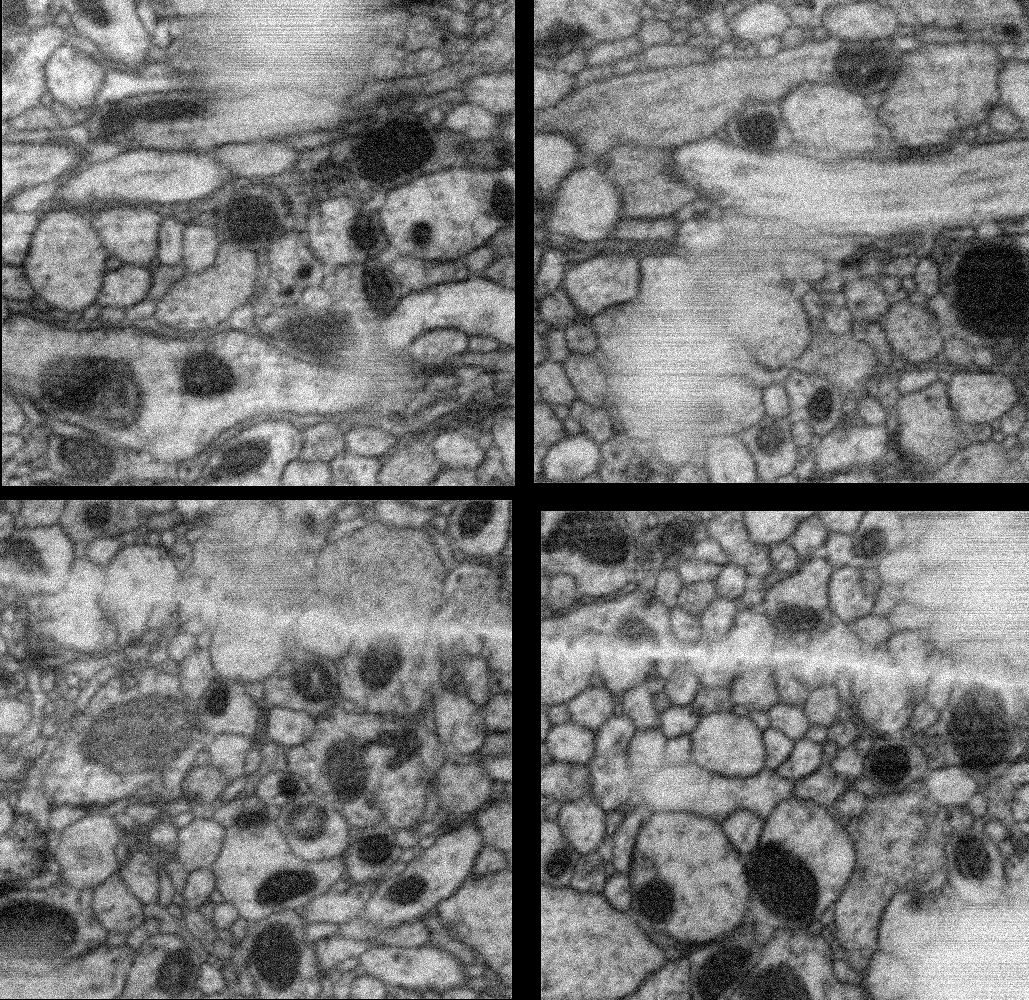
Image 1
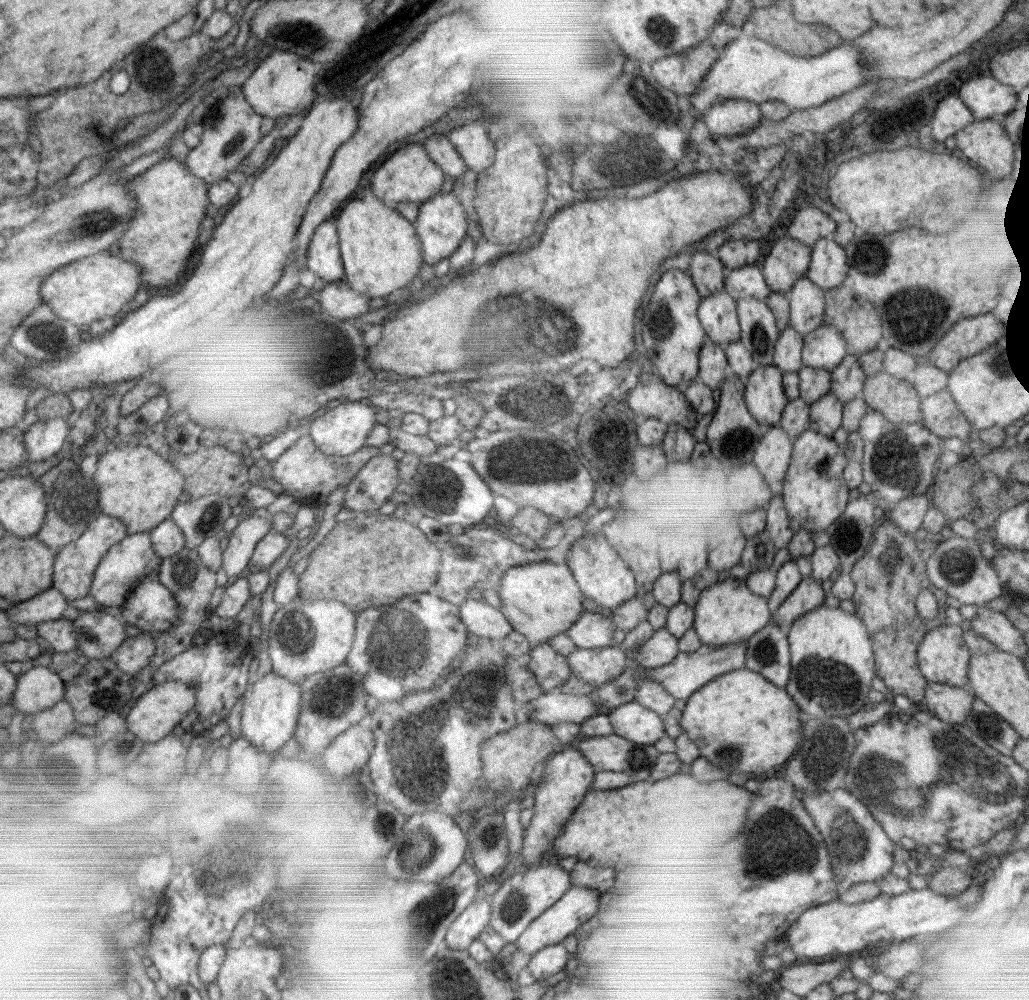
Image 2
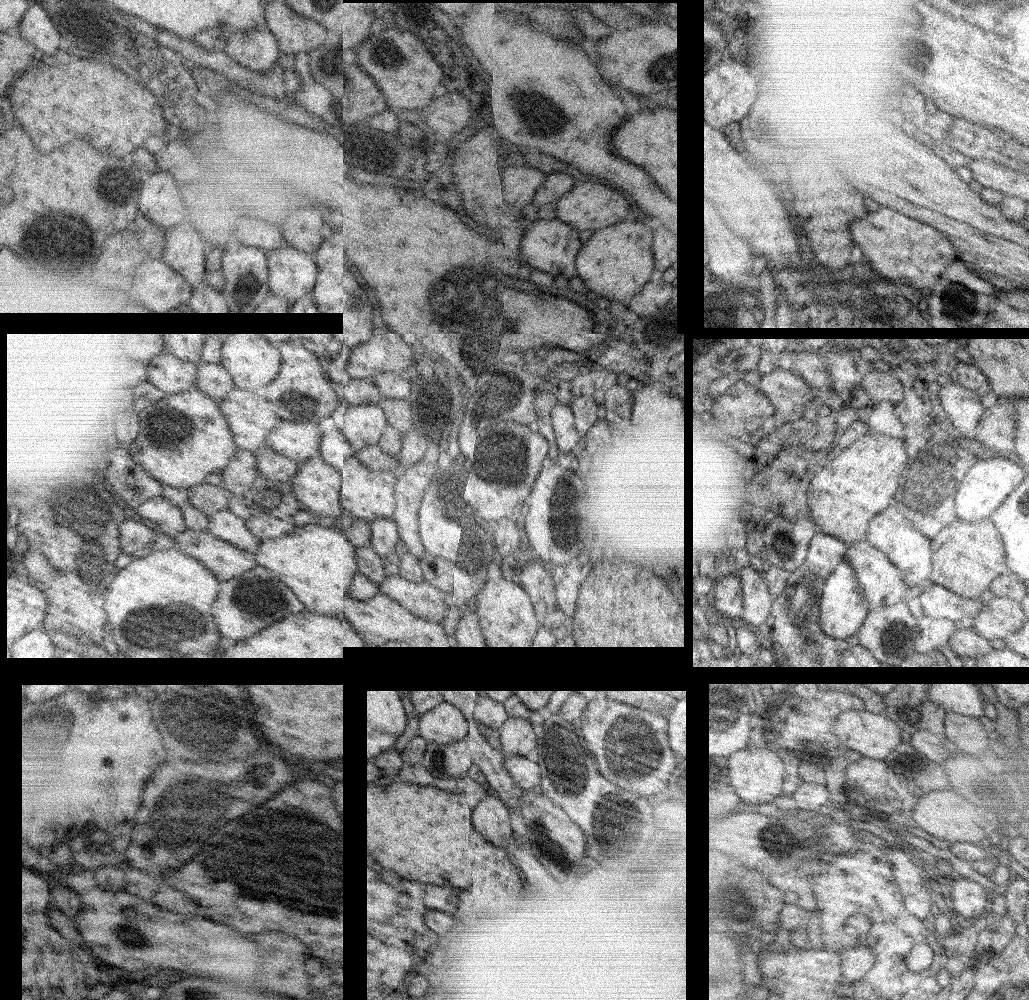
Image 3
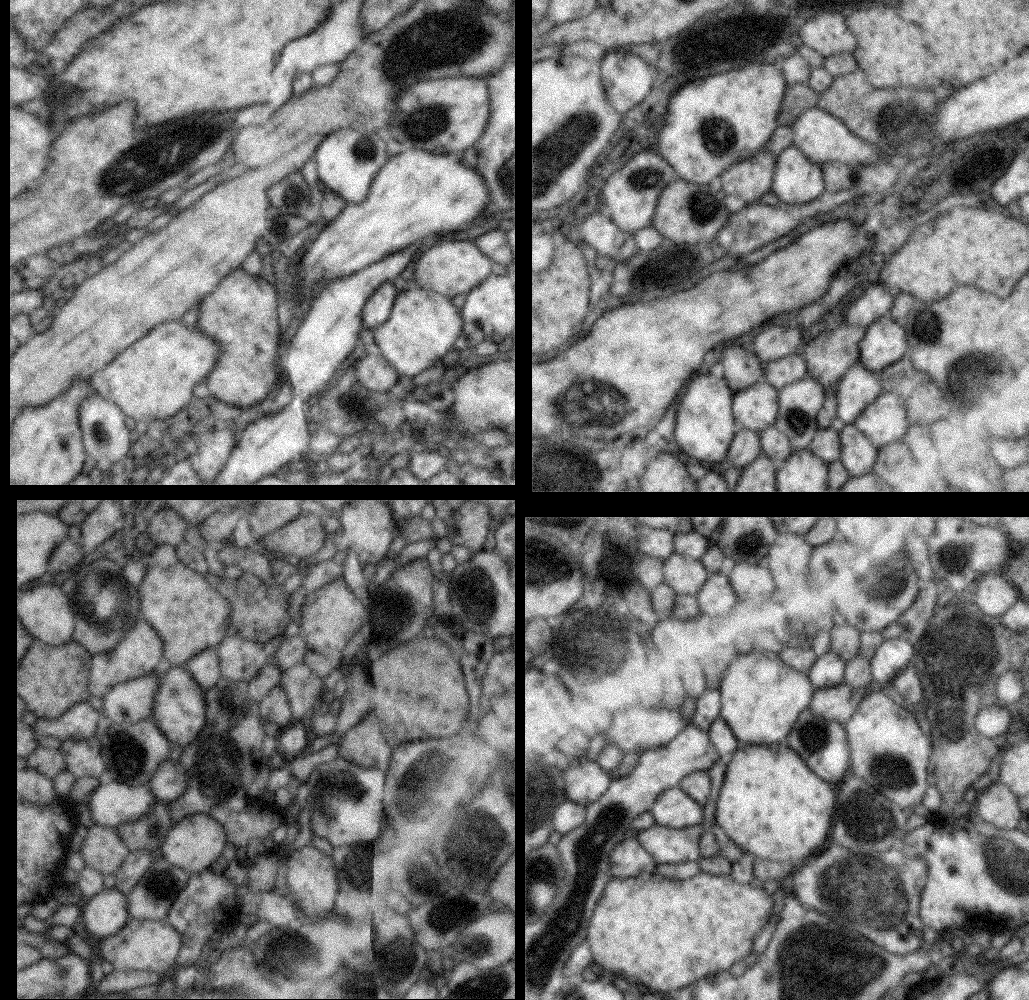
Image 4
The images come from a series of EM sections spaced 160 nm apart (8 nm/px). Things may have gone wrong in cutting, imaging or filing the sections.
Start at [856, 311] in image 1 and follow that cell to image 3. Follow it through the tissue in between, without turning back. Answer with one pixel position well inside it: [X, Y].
[788, 394]

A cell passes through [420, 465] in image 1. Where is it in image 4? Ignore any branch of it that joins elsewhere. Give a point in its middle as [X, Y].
[828, 358]

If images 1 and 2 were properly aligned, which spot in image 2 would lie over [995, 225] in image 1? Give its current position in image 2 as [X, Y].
[266, 289]

